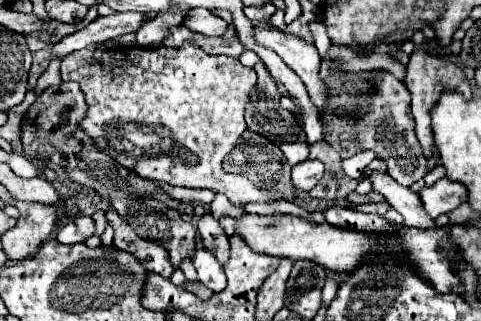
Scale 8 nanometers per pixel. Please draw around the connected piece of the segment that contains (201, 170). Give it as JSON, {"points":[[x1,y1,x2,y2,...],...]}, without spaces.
{"points":[[188,39,178,49,174,47,86,47,70,53,60,65,62,81,76,81,86,93,88,117,82,121,84,131,96,139,98,147,106,151,120,165,128,167,140,177,164,181,178,187,214,189,224,193,232,205,242,207,246,203,270,203,280,201,282,195,276,189,254,185,242,175,228,175,222,171,222,159,230,153,230,145,236,145,246,131,244,109,250,101,250,91,256,85,256,71,244,67,238,59,228,55,210,55,196,41]]}

